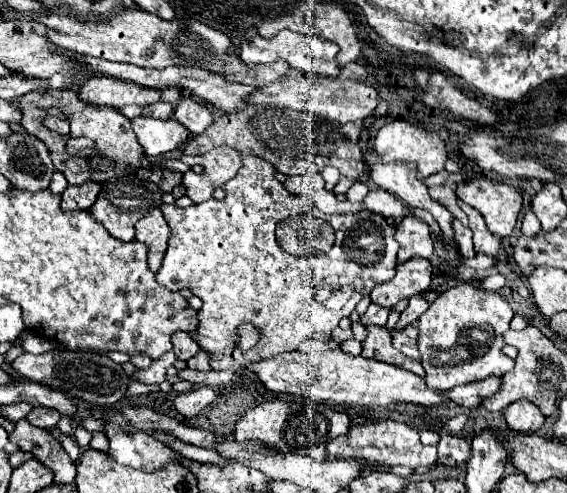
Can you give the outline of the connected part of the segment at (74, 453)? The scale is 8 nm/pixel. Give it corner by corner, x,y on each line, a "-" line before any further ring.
54,427
49,431
53,435
53,437
61,443
64,450
68,453
72,461
78,463
81,452
76,441
70,436
63,435
57,427

